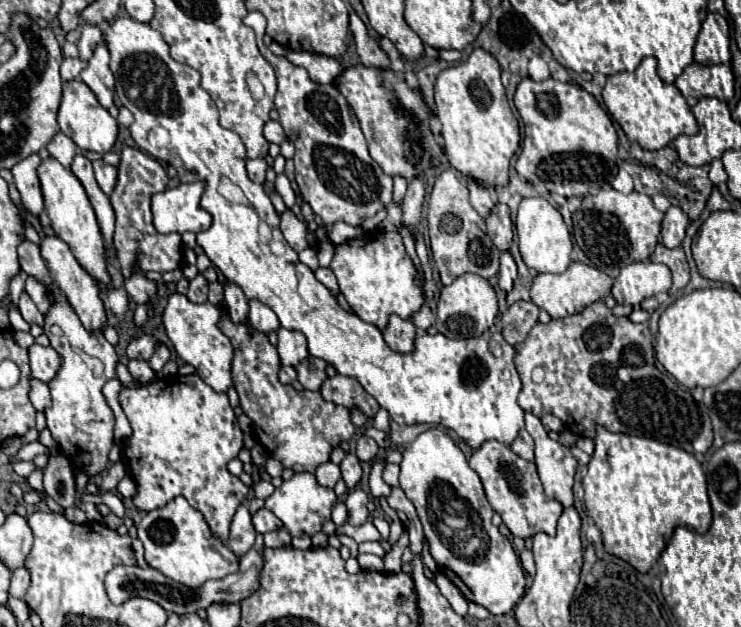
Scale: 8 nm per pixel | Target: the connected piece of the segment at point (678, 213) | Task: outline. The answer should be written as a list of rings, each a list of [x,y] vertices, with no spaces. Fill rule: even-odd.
[[[671,206],[665,212],[663,218],[663,226],[661,226],[661,242],[667,248],[677,248],[681,246],[683,238],[685,238],[685,230],[689,226],[689,218],[685,216],[685,212],[677,206]]]

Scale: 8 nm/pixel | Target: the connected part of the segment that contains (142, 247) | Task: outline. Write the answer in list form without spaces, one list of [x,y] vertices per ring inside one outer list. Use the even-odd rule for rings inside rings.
[[[125,148],[119,164],[119,180],[109,200],[115,210],[115,248],[123,276],[131,276],[131,268],[139,262],[143,272],[169,272],[183,266],[183,242],[179,234],[159,234],[151,222],[151,196],[167,188],[167,174],[163,166],[149,154],[137,148]]]

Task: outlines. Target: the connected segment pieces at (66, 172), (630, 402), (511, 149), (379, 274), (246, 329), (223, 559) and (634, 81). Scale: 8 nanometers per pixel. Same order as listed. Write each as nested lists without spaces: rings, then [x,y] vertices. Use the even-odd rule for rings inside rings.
[[[49,156],[41,160],[37,168],[37,176],[41,182],[41,192],[45,198],[45,210],[51,220],[51,228],[55,234],[69,244],[73,256],[79,260],[79,264],[85,268],[87,274],[91,274],[99,282],[109,282],[109,274],[105,268],[105,244],[103,236],[97,224],[97,218],[93,216],[93,206],[89,204],[89,198],[85,194],[83,184],[73,176],[69,168],[65,168],[57,158]]]
[[[603,302],[589,304],[589,308],[579,314],[551,320],[549,324],[537,322],[525,342],[517,346],[515,364],[523,382],[519,406],[525,412],[531,412],[535,416],[553,414],[563,420],[567,430],[585,438],[593,438],[595,426],[605,426],[609,432],[655,438],[659,442],[695,454],[693,442],[701,434],[703,426],[699,408],[687,388],[681,390],[681,386],[673,378],[659,372],[653,352],[653,334],[649,332],[647,324],[635,324],[627,316],[617,318]]]
[[[475,48],[469,54],[467,62],[441,70],[435,82],[435,102],[437,102],[437,118],[443,124],[441,136],[449,164],[455,170],[459,170],[465,178],[475,178],[487,188],[505,186],[509,180],[507,178],[509,160],[519,148],[519,122],[509,108],[505,88],[501,84],[501,68],[495,56],[483,48]]]
[[[399,232],[375,236],[369,240],[367,236],[341,242],[335,246],[335,256],[329,264],[333,274],[337,276],[339,290],[355,310],[361,320],[385,330],[391,314],[397,314],[409,320],[425,302],[423,298],[423,280],[415,280],[415,266],[411,258],[405,254],[405,246],[401,242]]]
[[[223,310],[219,328],[221,332],[225,332],[225,336],[229,336],[235,350],[231,362],[233,386],[239,394],[243,412],[253,422],[255,438],[269,452],[269,456],[283,464],[283,468],[315,474],[317,466],[329,462],[333,448],[353,438],[357,428],[351,422],[351,412],[323,400],[321,392],[297,392],[293,386],[281,384],[277,376],[281,360],[275,346],[269,342],[267,334],[255,330],[249,322],[233,324],[229,312]]]
[[[183,496],[173,498],[163,508],[147,512],[137,530],[145,548],[147,564],[189,588],[199,588],[211,578],[223,578],[231,572],[237,572],[237,556],[227,544],[209,532],[201,512],[197,512]]]
[[[647,56],[633,72],[619,72],[607,76],[603,88],[603,102],[609,114],[621,124],[631,142],[637,142],[645,150],[659,150],[673,142],[679,134],[695,134],[699,130],[697,120],[681,96],[675,84],[667,84],[657,76],[657,60]]]

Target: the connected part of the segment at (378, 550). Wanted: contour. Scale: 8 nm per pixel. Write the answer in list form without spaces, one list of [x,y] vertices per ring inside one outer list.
[[[377,541],[375,542],[363,542],[358,545],[358,551],[361,553],[372,553],[379,556],[382,560],[385,556],[385,550],[381,544]]]

